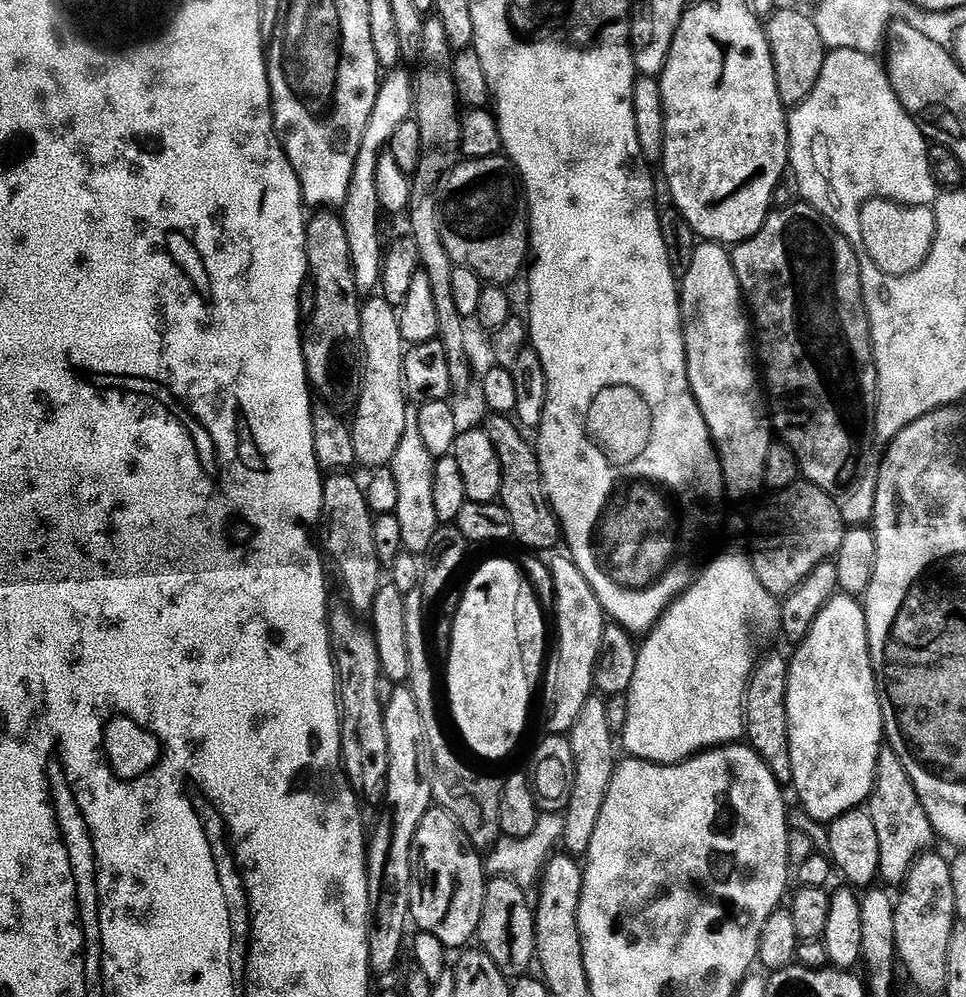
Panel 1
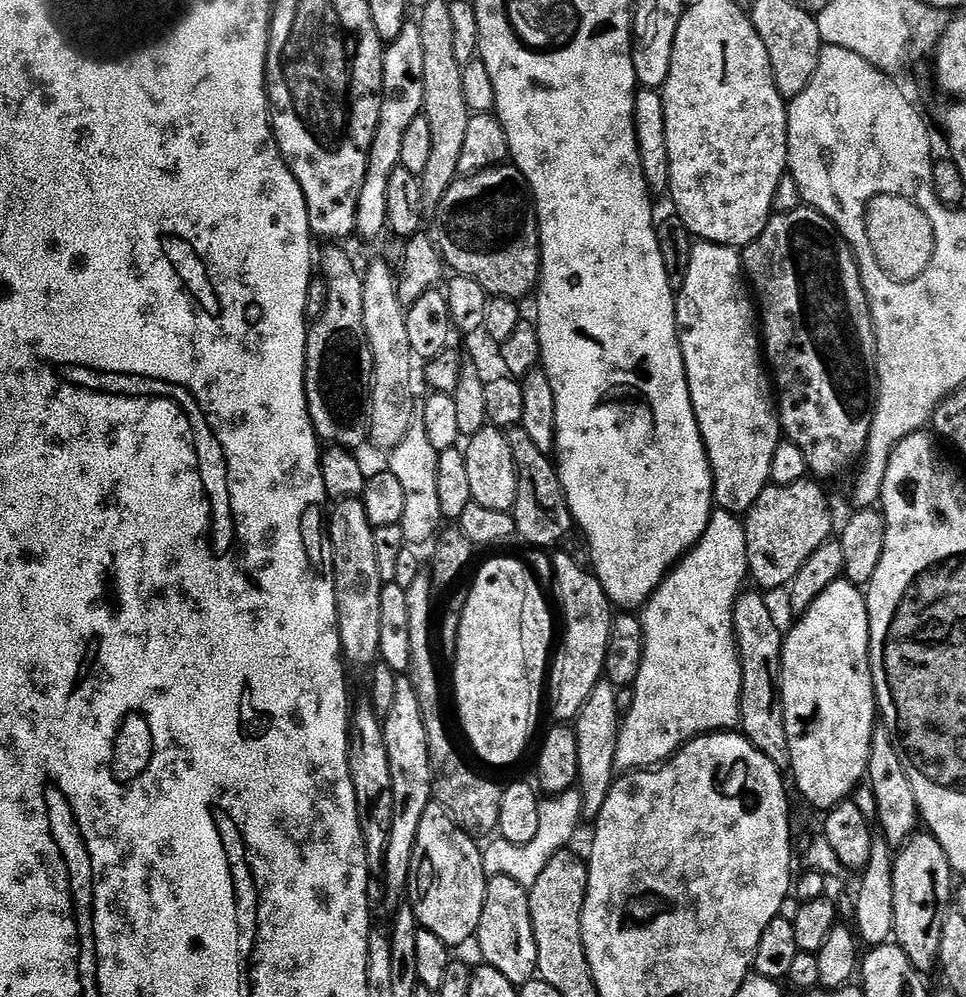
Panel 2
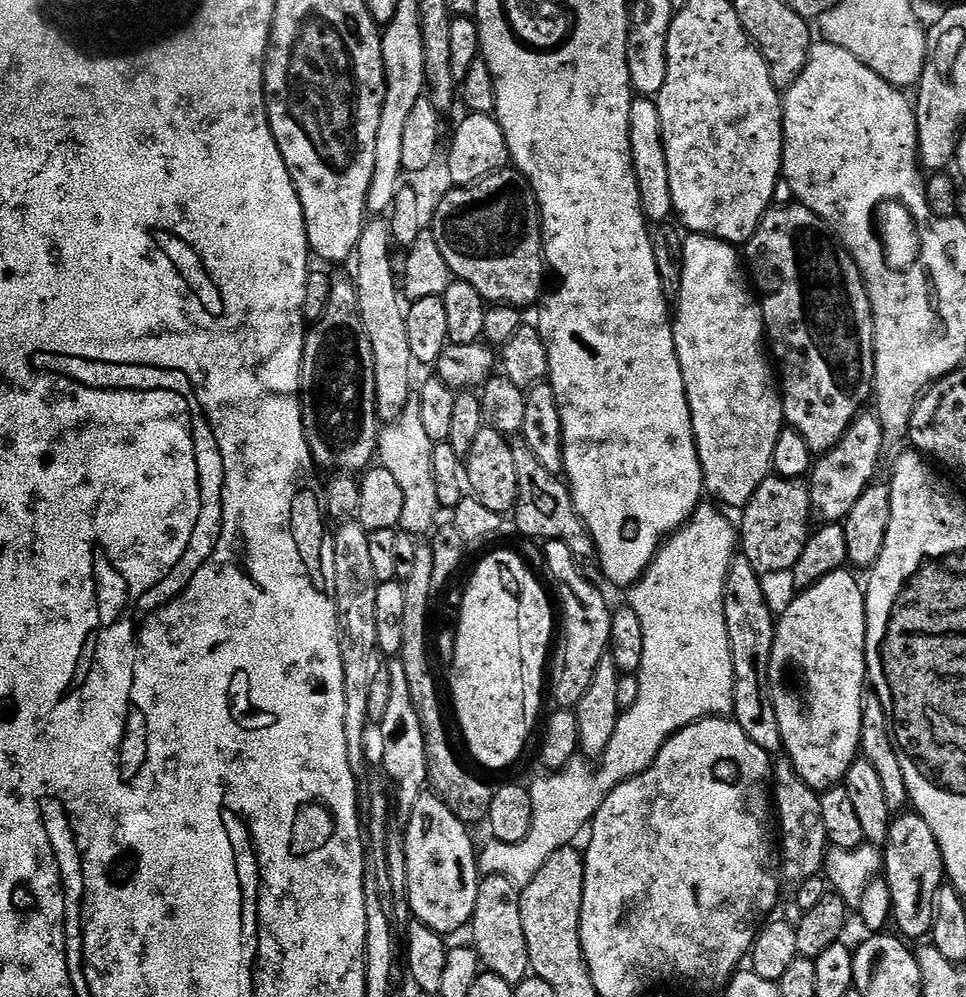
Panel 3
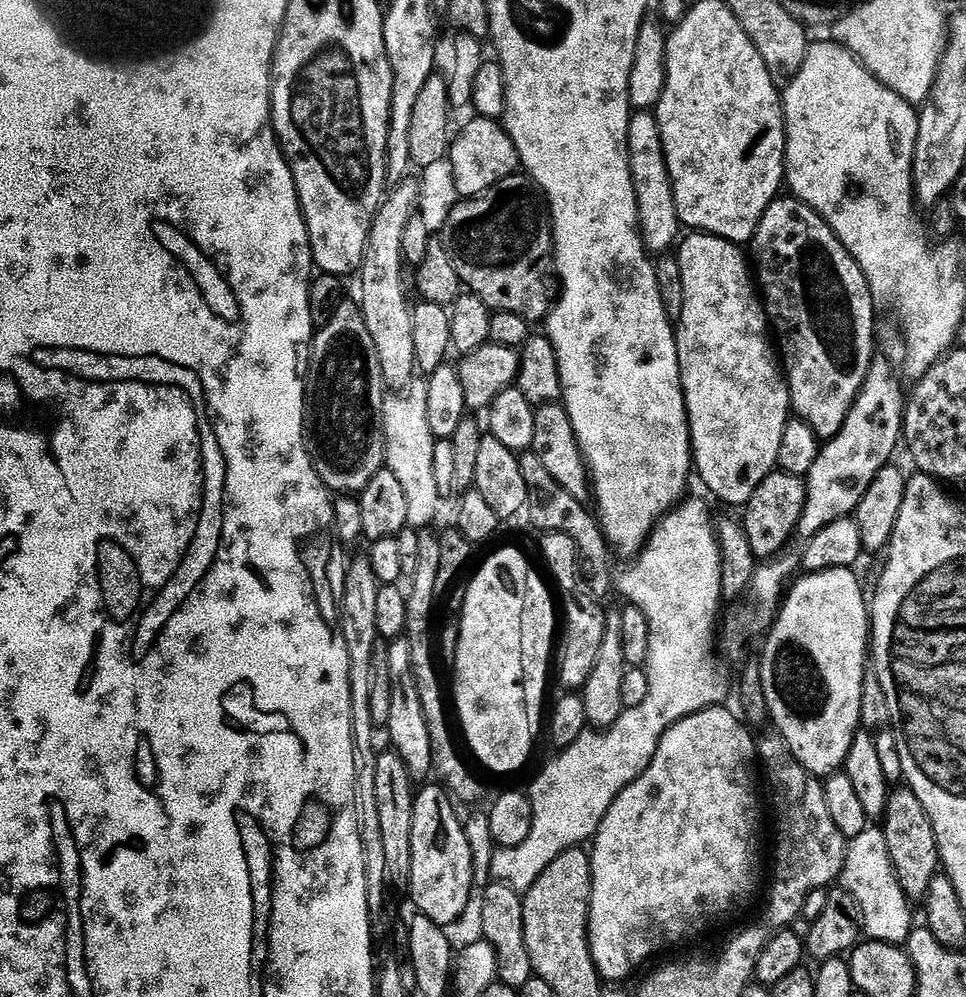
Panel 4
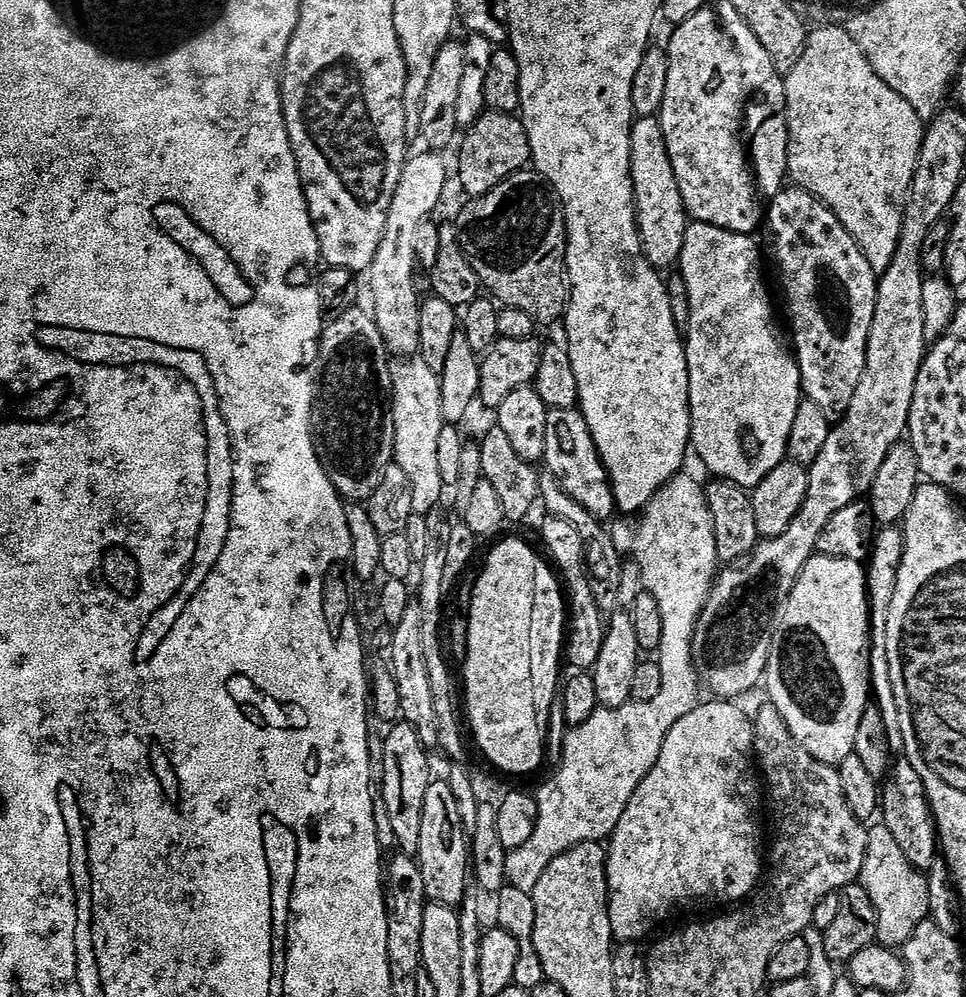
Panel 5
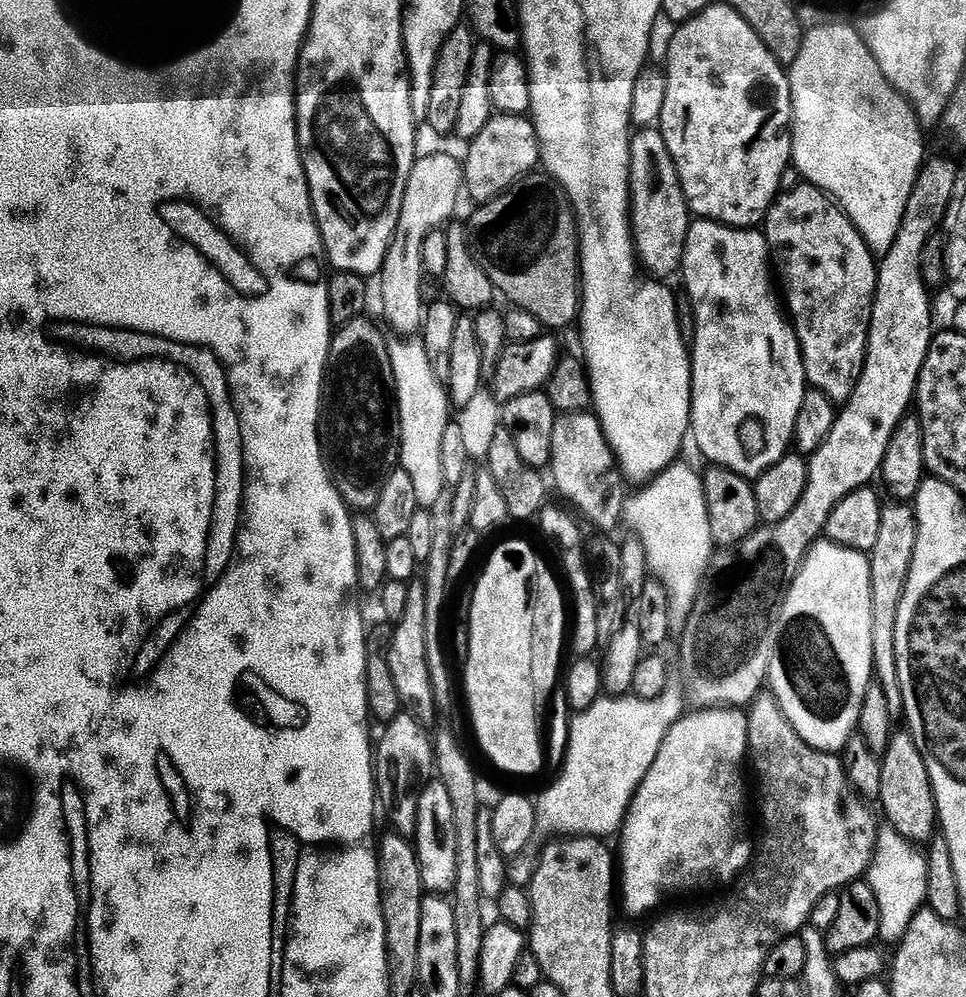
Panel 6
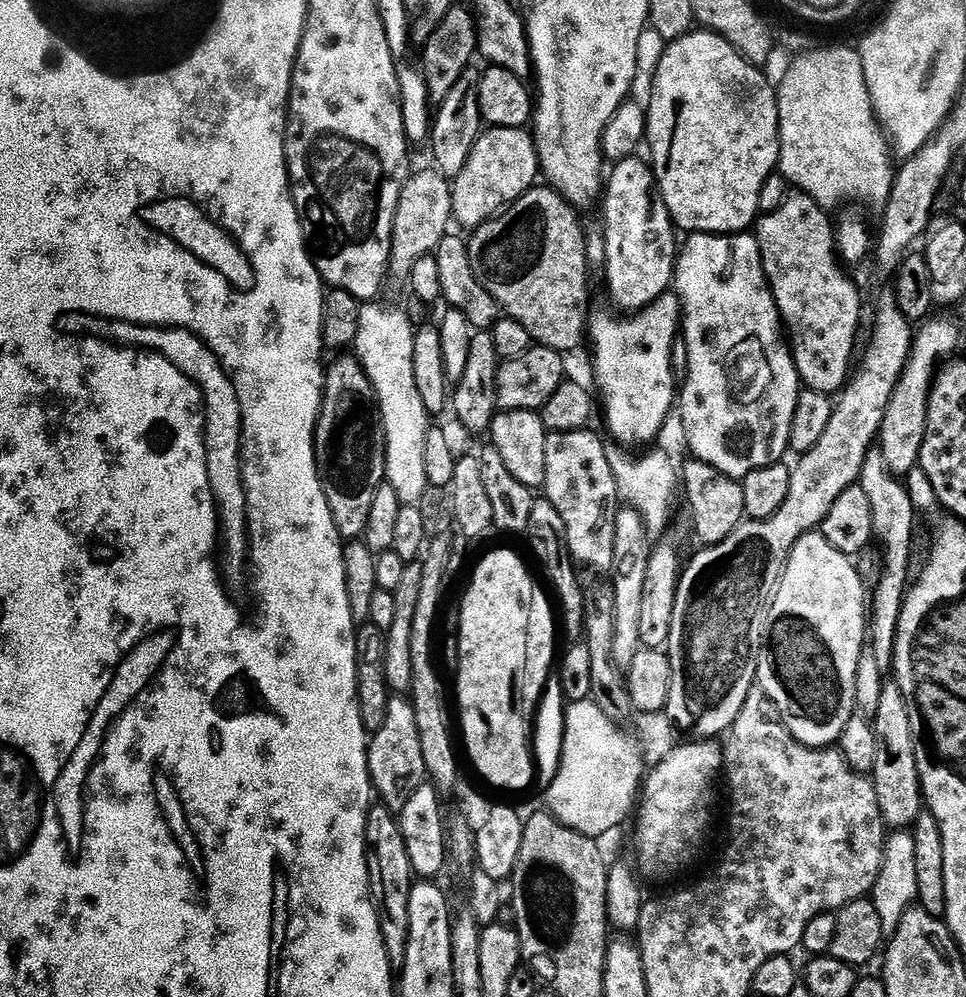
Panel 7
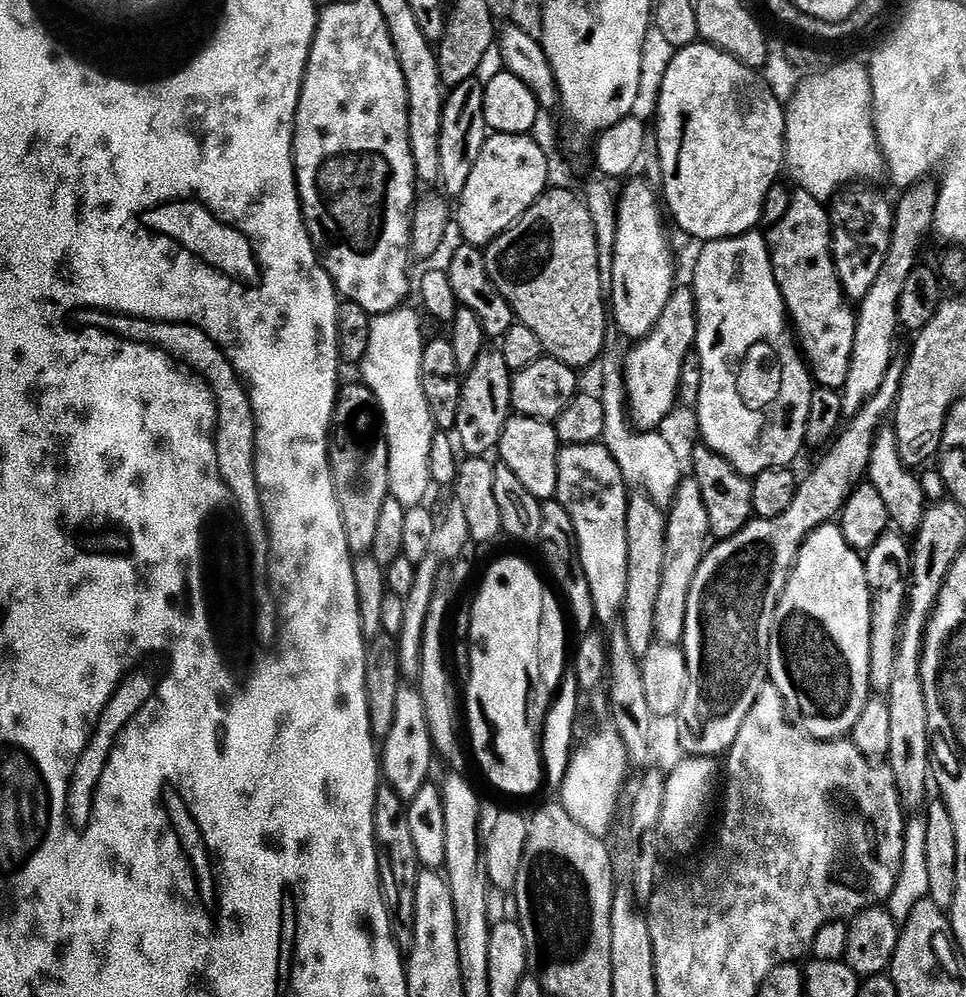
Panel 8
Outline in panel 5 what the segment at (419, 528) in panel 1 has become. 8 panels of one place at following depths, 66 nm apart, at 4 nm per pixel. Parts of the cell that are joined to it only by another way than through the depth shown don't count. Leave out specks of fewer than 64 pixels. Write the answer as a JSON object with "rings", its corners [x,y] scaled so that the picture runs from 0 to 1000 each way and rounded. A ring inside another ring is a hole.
{"rings":[[[437,363],[428,373],[413,378],[408,389],[408,404],[404,409],[408,427],[408,464],[420,475],[427,488],[427,513],[441,518],[457,505],[455,496],[462,493],[458,474],[453,472],[453,435],[462,428],[458,419],[458,393],[455,378]]]}

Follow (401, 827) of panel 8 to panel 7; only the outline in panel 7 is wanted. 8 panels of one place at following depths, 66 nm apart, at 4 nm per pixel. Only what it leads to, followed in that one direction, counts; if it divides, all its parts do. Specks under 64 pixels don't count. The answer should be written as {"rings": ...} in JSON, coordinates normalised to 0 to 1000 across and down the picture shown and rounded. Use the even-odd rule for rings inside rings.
{"rings":[[[393,818],[384,823],[383,826],[383,847],[387,852],[387,863],[393,866],[393,875],[391,871],[391,887],[398,890],[398,907],[395,903],[395,911],[400,916],[399,926],[399,947],[402,951],[402,959],[407,964],[415,964],[416,971],[427,971],[427,954],[422,954],[422,948],[424,945],[423,931],[425,927],[423,925],[423,915],[427,901],[427,889],[429,886],[429,876],[427,874],[427,862],[424,861],[424,853],[422,852],[422,846],[418,840],[418,835],[414,831],[411,819],[406,818]]]}

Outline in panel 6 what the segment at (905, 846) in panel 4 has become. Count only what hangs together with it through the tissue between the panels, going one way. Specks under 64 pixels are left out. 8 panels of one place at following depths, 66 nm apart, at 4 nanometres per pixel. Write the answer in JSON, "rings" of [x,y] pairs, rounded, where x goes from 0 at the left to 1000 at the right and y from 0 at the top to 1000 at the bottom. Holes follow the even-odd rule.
{"rings":[[[928,734],[922,737],[919,752],[914,757],[911,768],[908,801],[909,806],[915,809],[915,822],[945,848],[960,848],[970,838],[969,801],[943,735]]]}

